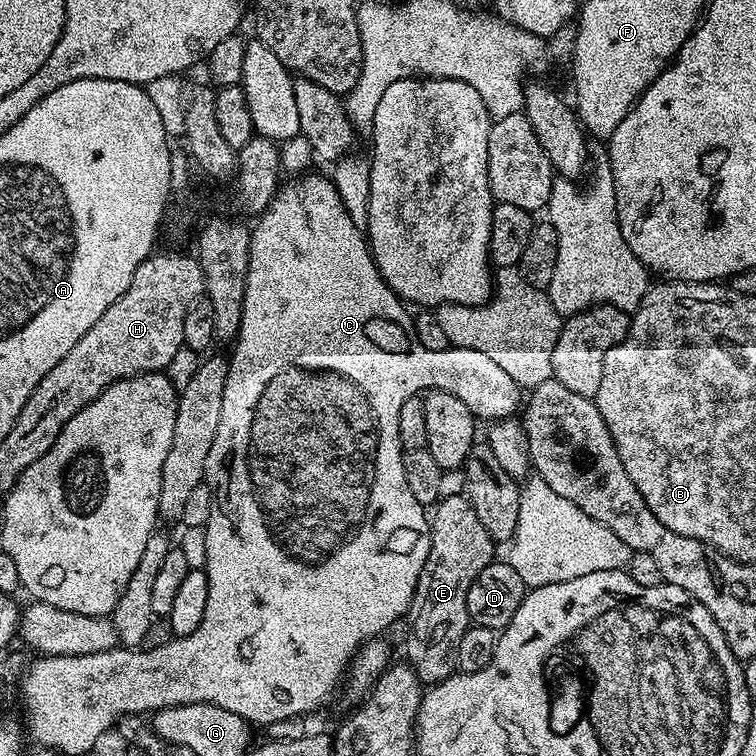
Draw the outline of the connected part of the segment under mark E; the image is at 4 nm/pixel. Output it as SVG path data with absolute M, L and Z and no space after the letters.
M467 495L437 500L430 512L430 523L430 554L426 554L412 607L406 613L407 619L412 619L406 660L424 686L441 684L457 671L458 642L462 642L462 634L470 627L466 594L470 594L470 582L497 559L498 548L497 541L486 534L478 514L474 514Z

